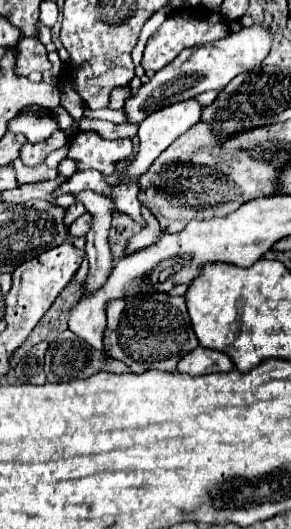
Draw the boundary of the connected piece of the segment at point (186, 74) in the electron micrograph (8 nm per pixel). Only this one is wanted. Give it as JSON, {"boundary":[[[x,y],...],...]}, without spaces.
{"boundary":[[[255,23],[253,27],[241,27],[239,31],[229,33],[225,39],[219,39],[215,43],[183,49],[167,67],[157,71],[149,83],[141,85],[141,89],[133,95],[133,99],[125,103],[125,111],[129,113],[127,121],[141,123],[147,115],[151,115],[153,111],[161,107],[167,107],[185,99],[193,99],[195,95],[203,91],[211,91],[211,89],[221,91],[237,75],[247,73],[253,67],[261,65],[261,61],[271,51],[271,43],[273,43],[271,29]]]}

